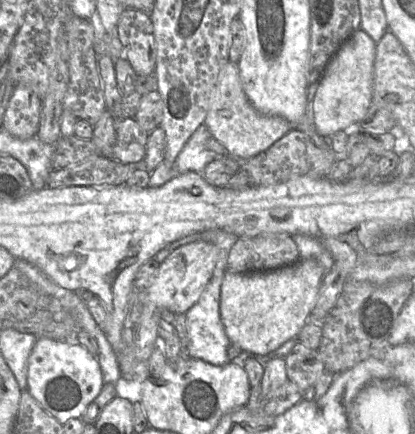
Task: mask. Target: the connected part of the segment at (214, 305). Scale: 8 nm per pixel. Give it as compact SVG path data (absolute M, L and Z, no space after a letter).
M227 257L224 258L221 269L219 269L219 266L215 266L213 276L199 300L186 312L190 338L189 357L201 359L217 366L222 366L229 362L227 349L231 344L220 317L221 285L226 273Z

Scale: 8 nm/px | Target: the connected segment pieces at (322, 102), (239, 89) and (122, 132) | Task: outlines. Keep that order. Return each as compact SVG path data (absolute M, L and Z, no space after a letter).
M356 30L336 51L327 64L312 102L313 128L324 137L331 138L342 130L351 130L367 114L373 104L373 71L377 43L363 30Z
M230 60L220 70L204 124L226 148L229 156L241 159L249 159L266 151L292 129L285 118L262 114L252 106L242 86L239 66Z
M134 118L116 121L116 143L113 158L124 164L138 164L147 151L149 133Z

